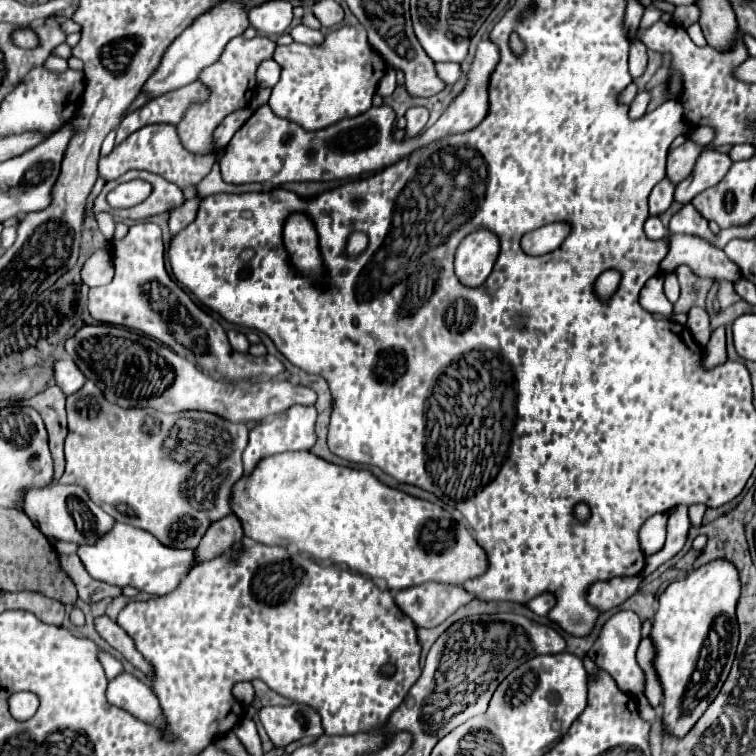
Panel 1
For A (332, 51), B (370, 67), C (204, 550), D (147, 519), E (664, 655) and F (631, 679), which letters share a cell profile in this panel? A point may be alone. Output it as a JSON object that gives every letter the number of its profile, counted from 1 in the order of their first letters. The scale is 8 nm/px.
{"A":1,"B":1,"C":2,"D":3,"E":4,"F":5}

